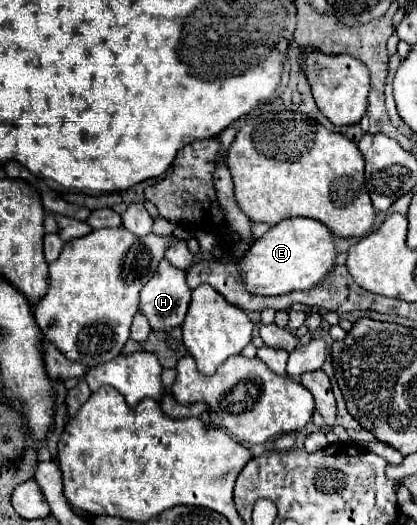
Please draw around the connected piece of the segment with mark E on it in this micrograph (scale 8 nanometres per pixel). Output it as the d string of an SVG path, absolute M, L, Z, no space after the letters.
M290 217L270 227L250 249L240 257L240 277L248 293L254 295L284 295L296 289L318 285L332 269L336 257L334 237L326 225L316 219Z

